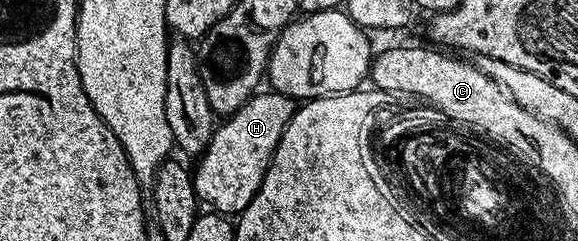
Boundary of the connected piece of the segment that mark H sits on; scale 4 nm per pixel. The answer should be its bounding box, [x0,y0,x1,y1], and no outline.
[192,88,295,216]

